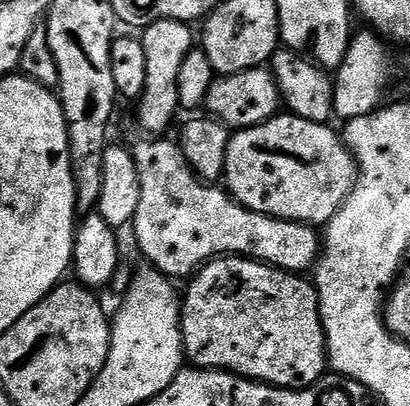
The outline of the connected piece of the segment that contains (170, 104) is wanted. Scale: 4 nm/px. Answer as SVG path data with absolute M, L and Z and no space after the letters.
M159 20L143 29L142 39L146 50L146 86L140 99L135 101L136 120L148 134L164 134L168 123L175 118L180 108L178 98L178 70L186 60L186 54L194 51L192 31L189 25L177 20Z

